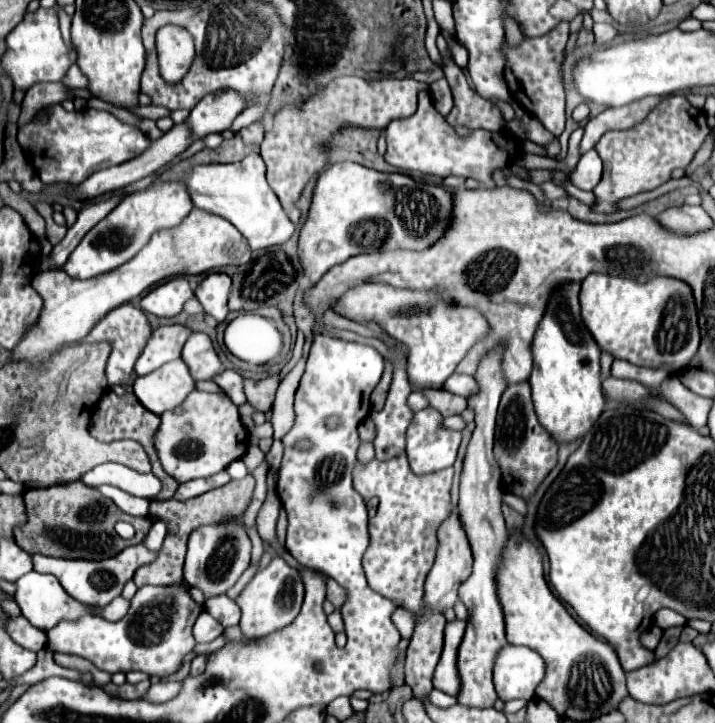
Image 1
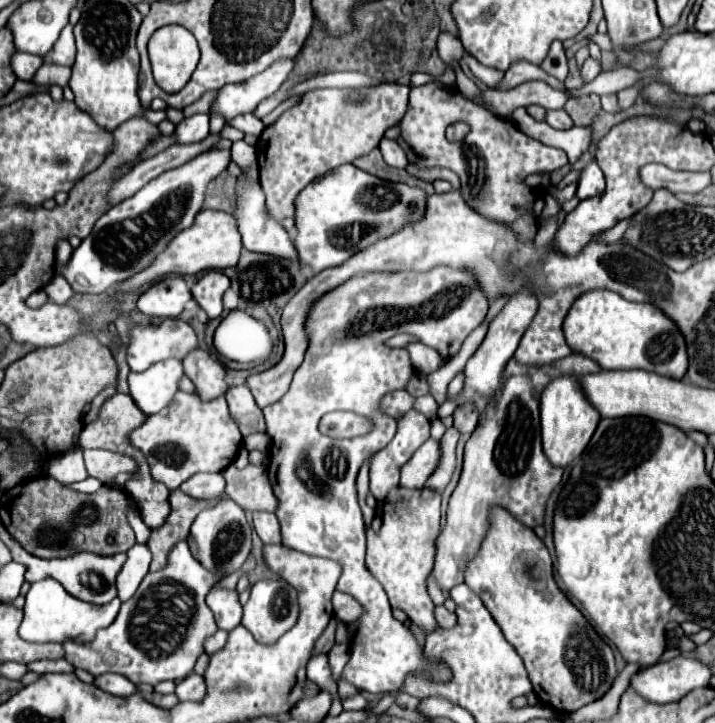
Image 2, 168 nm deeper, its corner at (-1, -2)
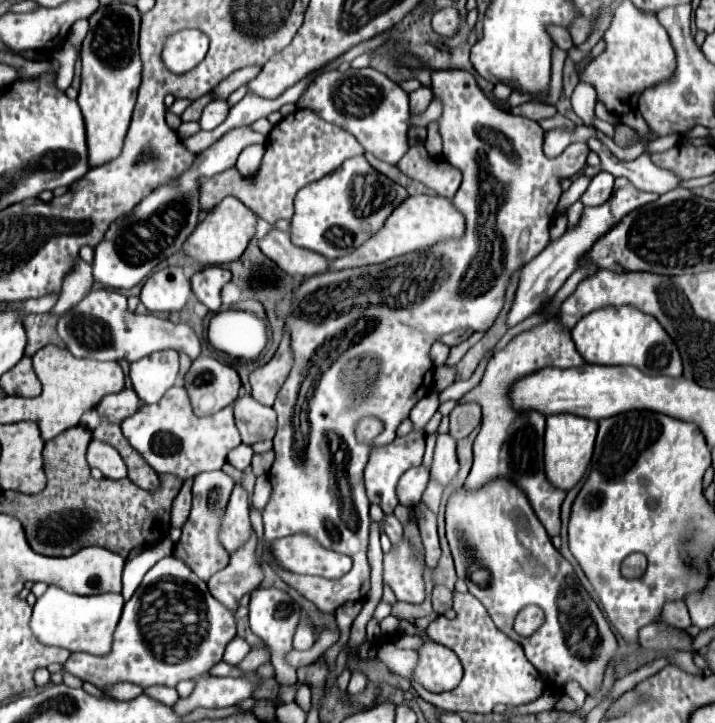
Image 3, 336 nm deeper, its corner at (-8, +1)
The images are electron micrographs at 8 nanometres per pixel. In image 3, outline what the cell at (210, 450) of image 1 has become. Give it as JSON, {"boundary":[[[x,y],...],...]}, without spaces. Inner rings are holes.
{"boundary":[[[172,386],[160,404],[142,406],[136,416],[130,416],[122,422],[122,432],[132,448],[136,448],[158,474],[172,474],[182,480],[194,478],[206,470],[220,470],[226,464],[228,452],[242,442],[234,424],[232,406],[200,418],[194,414],[184,386]]]}

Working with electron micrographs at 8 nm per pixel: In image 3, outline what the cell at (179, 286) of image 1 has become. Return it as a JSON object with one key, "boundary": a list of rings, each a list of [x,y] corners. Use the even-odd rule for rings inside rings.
{"boundary":[[[170,266],[154,272],[140,292],[140,302],[150,312],[176,312],[182,310],[192,294],[190,280],[180,266]]]}

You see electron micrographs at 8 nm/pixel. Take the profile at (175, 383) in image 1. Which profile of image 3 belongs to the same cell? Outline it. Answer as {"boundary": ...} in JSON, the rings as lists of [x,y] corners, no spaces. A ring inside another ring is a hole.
{"boundary":[[[164,350],[146,356],[130,366],[130,380],[134,392],[142,400],[142,404],[156,404],[164,396],[168,388],[174,386],[178,376],[180,356],[178,352]]]}

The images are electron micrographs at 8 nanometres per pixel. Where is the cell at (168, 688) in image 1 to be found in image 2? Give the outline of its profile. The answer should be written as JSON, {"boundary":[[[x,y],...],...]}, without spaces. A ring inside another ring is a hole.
{"boundary":[[[191,673],[189,677],[185,677],[183,681],[177,683],[175,693],[181,701],[201,701],[201,699],[205,699],[205,691],[207,691],[205,679],[197,673]]]}

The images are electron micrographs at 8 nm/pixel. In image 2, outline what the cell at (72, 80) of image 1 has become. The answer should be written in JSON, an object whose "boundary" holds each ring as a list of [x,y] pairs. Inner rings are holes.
{"boundary":[[[43,63],[43,65],[37,69],[37,73],[33,75],[31,83],[35,83],[35,85],[53,85],[53,83],[55,83],[55,85],[65,87],[67,81],[69,81],[69,77],[71,77],[71,69],[69,69],[69,67]]]}

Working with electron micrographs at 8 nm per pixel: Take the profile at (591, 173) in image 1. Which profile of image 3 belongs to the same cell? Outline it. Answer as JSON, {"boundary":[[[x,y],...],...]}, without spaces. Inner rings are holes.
{"boundary":[[[600,172],[590,180],[590,186],[580,200],[584,202],[584,206],[600,206],[610,198],[612,186],[614,186],[614,176],[610,172]]]}

